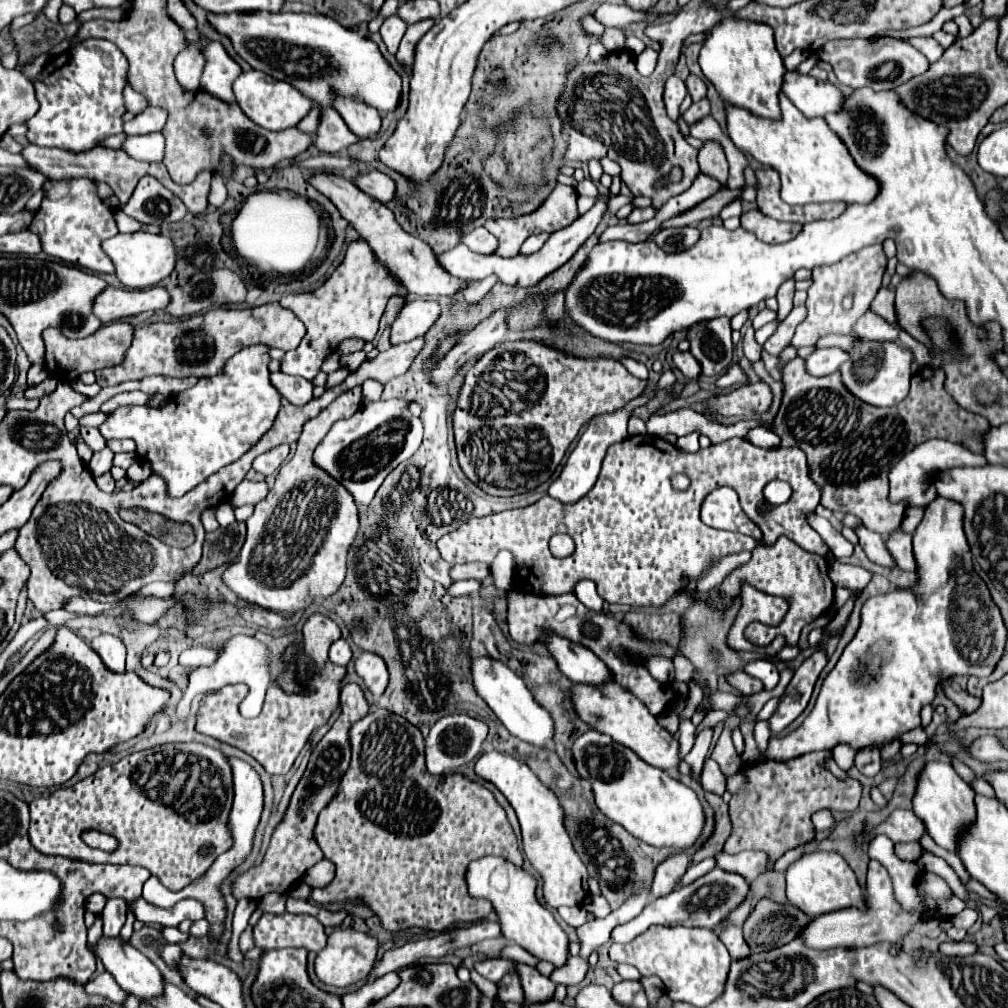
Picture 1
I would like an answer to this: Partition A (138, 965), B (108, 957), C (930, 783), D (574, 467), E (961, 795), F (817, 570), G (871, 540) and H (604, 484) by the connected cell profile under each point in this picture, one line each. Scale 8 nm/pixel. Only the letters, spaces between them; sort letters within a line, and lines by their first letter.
A B
C E
D
F
G
H

